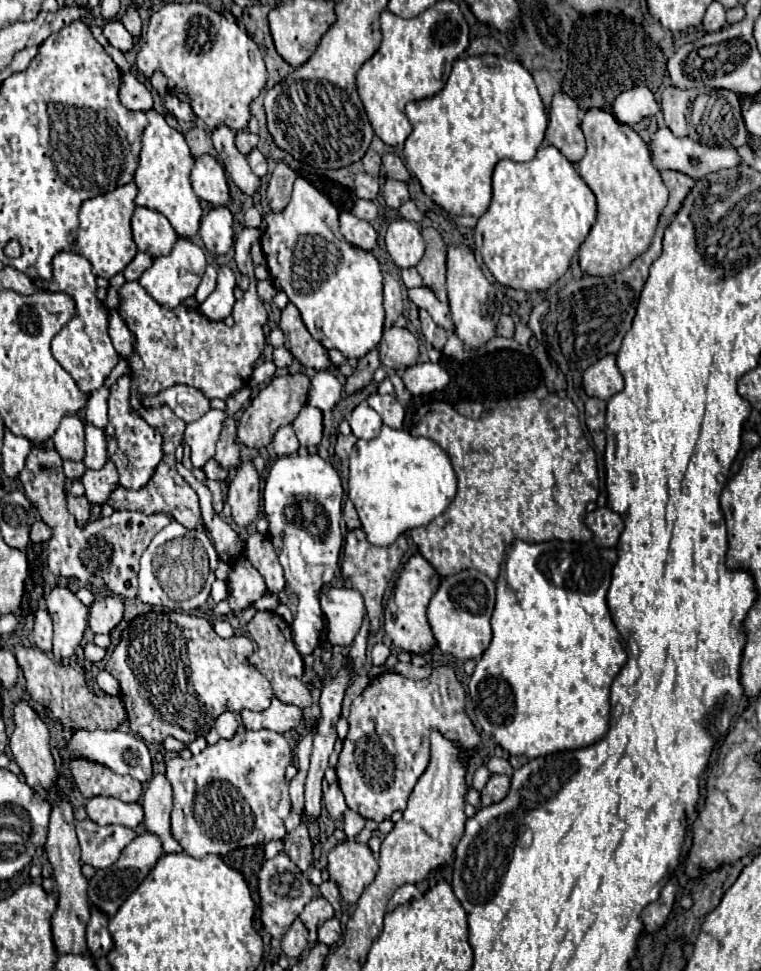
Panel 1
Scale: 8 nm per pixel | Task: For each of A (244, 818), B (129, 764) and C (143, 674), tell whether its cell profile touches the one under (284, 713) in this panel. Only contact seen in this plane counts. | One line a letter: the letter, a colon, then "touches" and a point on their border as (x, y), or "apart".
A: touches (269, 730)
B: apart
C: touches (258, 710)

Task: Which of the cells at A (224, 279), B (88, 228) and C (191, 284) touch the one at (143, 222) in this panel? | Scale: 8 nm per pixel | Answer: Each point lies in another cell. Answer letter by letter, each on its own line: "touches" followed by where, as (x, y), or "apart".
A: apart
B: touches (132, 231)
C: touches (169, 251)

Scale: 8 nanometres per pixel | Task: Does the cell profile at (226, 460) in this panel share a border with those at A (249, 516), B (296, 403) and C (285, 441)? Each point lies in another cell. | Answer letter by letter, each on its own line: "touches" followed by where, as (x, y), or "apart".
A: touches (235, 469)
B: touches (236, 433)
C: apart

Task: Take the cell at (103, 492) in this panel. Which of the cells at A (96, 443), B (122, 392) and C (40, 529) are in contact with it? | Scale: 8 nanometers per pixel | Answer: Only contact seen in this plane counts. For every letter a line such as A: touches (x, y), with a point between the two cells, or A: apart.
A: touches (98, 469)
B: touches (116, 469)
C: apart

